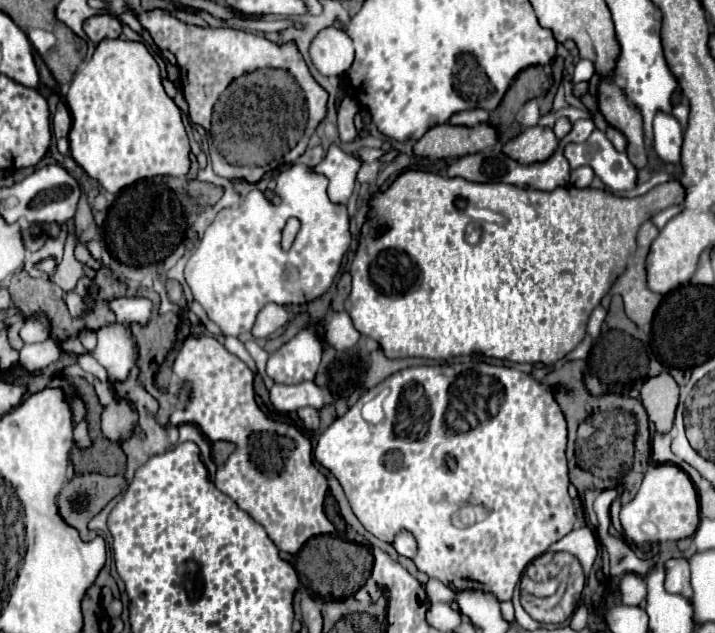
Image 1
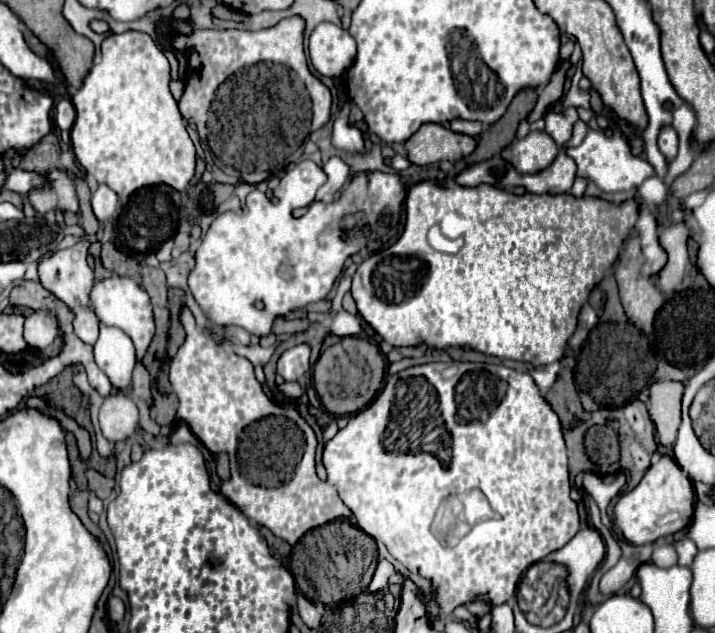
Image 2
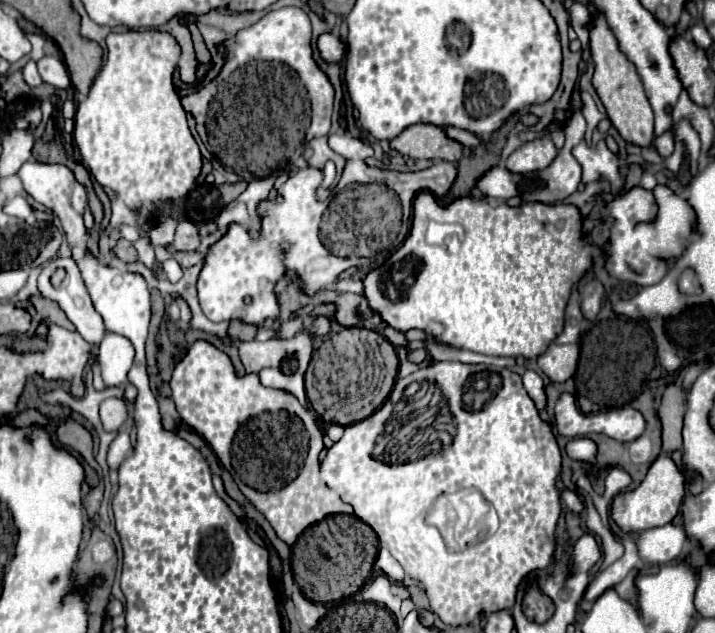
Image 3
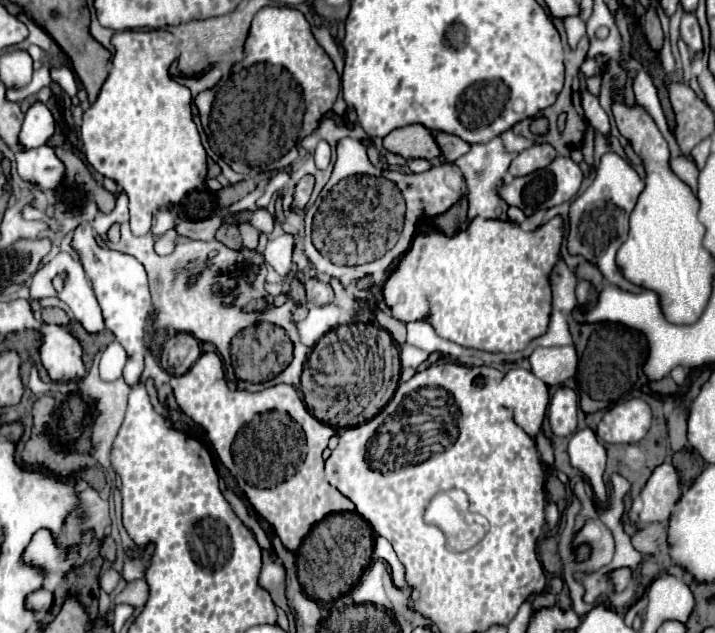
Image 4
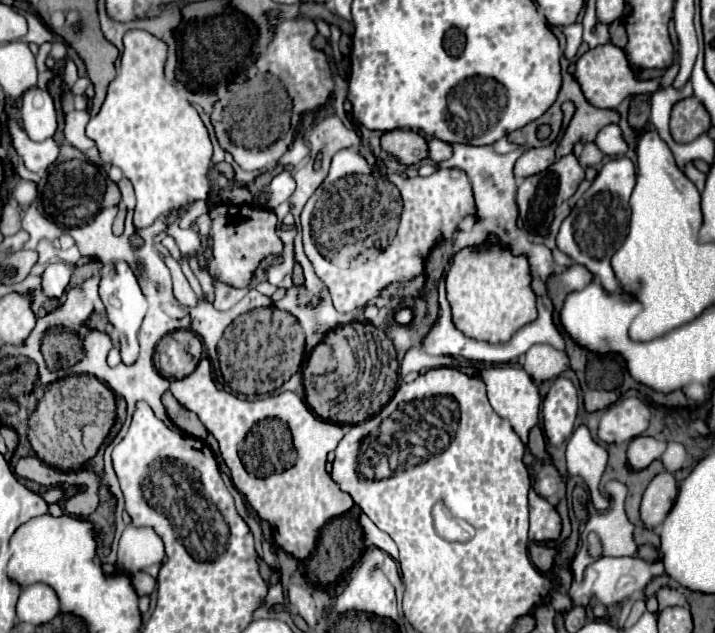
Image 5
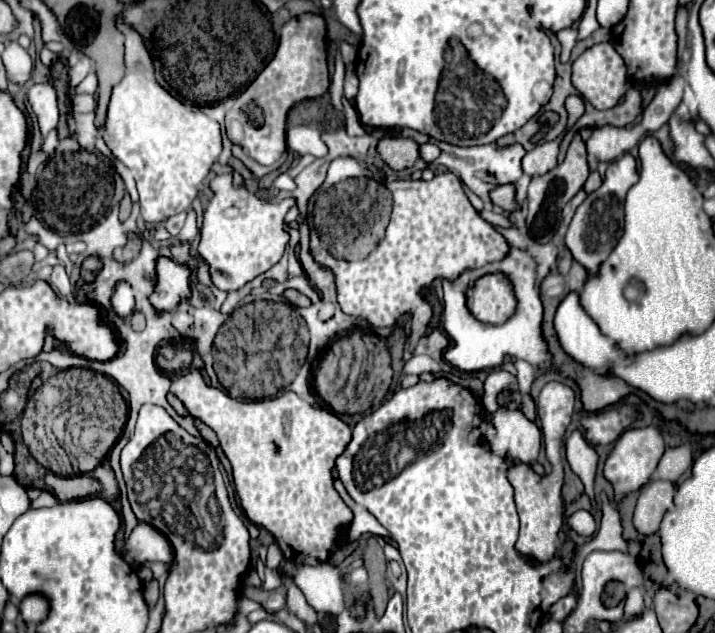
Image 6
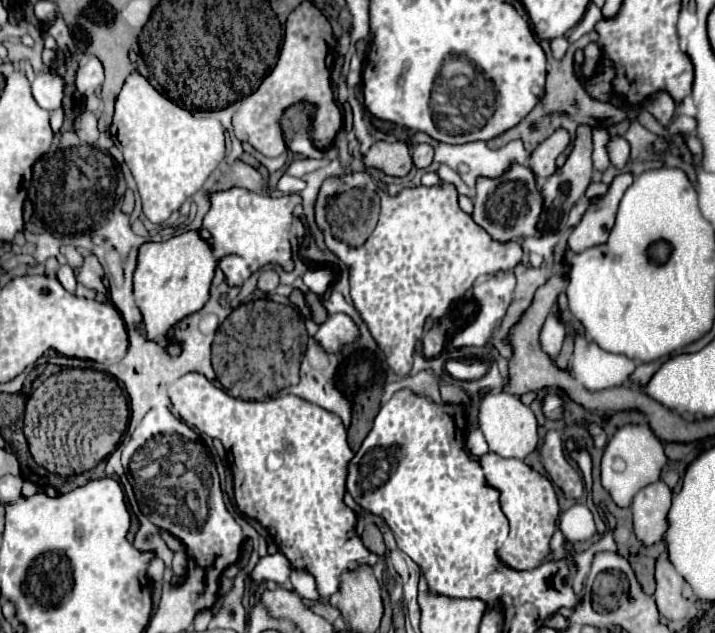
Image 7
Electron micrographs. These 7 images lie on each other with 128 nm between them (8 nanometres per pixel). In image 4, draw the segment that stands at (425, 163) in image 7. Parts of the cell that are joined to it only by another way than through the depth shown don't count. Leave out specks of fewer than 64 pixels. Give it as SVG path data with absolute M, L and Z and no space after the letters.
M440 132L436 134L436 142L440 144L440 150L442 150L442 156L446 162L454 162L456 158L464 156L468 150L470 150L470 144L454 134L448 134L448 132Z

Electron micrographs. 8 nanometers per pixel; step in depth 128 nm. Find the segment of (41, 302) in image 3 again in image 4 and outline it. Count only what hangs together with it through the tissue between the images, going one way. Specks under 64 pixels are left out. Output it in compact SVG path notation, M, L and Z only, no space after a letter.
M44 308L42 310L42 318L48 324L60 324L60 326L68 326L70 324L70 316L60 308Z

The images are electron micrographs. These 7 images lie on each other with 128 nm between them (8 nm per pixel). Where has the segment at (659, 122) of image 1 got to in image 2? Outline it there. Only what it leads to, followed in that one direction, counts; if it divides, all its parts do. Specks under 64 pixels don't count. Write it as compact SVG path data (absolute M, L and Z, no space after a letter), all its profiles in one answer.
M665 126L660 130L660 136L658 136L658 148L667 160L671 161L676 158L678 144L678 135L672 126Z

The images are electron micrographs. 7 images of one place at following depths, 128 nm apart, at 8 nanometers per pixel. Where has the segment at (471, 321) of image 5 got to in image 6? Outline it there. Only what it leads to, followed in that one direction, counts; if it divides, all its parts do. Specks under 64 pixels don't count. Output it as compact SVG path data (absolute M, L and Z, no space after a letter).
M504 272L484 274L466 288L466 306L482 324L504 324L516 310L518 300L510 278Z

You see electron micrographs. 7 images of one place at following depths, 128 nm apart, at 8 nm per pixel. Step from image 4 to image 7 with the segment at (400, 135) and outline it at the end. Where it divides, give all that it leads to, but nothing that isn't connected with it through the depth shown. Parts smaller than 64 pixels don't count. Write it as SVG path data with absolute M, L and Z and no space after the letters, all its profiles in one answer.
M376 142L364 156L364 164L390 176L406 176L412 168L412 156L406 142Z

